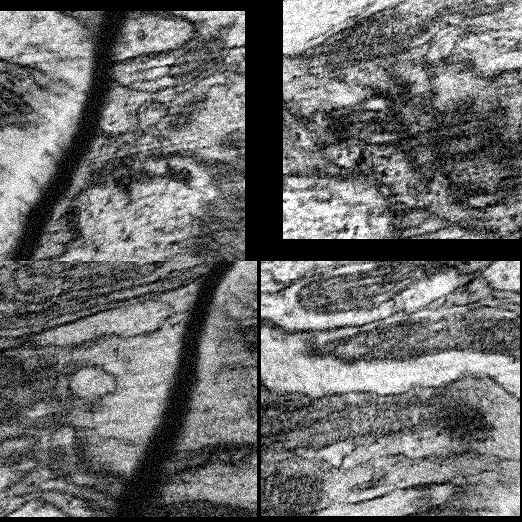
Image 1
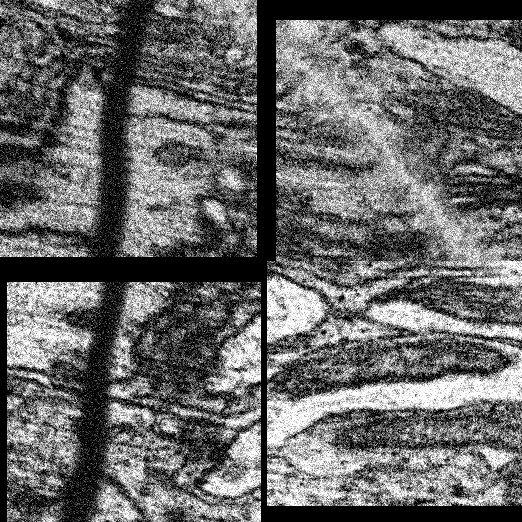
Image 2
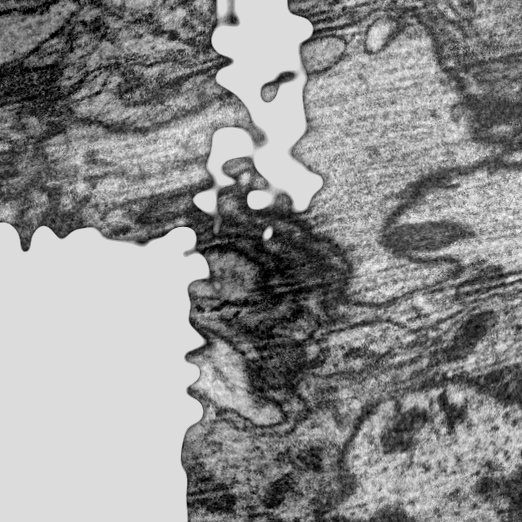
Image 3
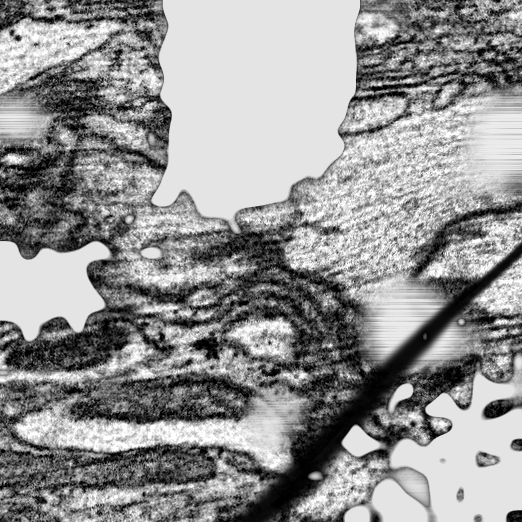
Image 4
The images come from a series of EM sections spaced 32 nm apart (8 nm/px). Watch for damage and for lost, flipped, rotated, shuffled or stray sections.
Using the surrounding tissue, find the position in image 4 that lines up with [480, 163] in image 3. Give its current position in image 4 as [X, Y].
[517, 209]

